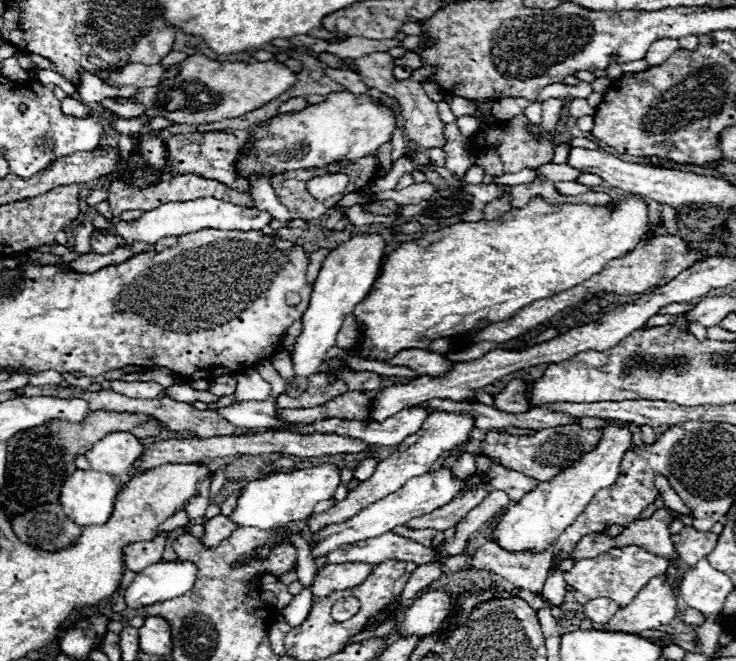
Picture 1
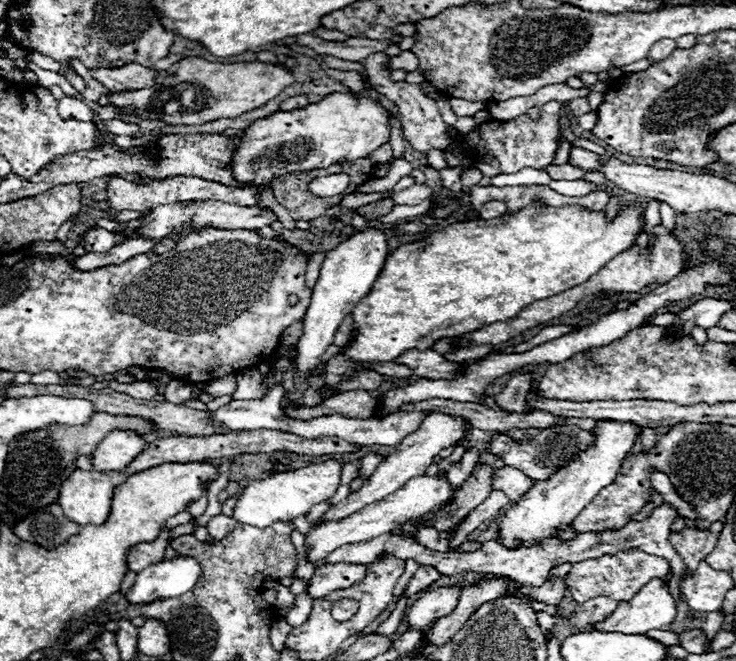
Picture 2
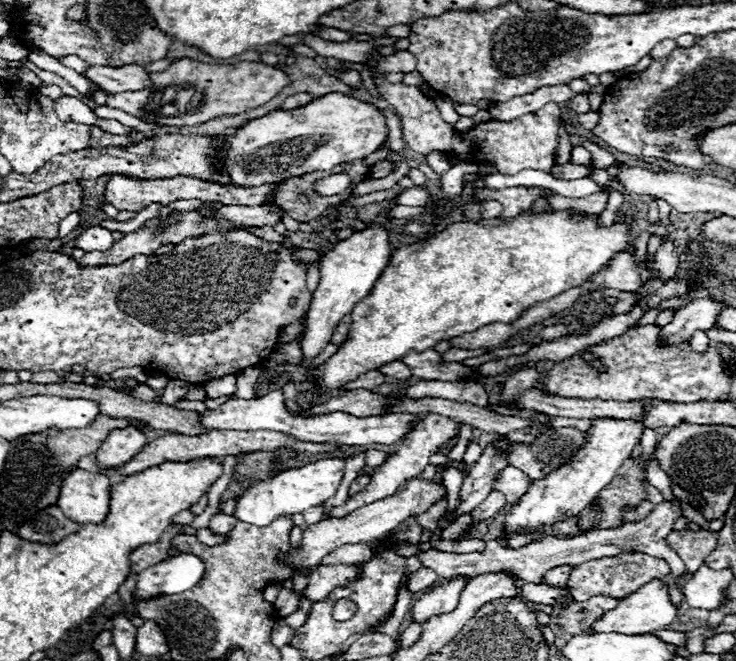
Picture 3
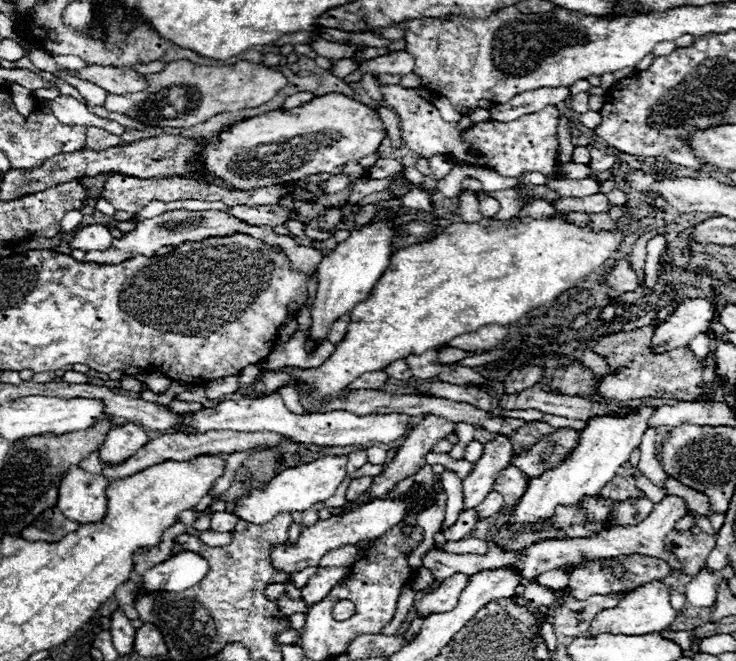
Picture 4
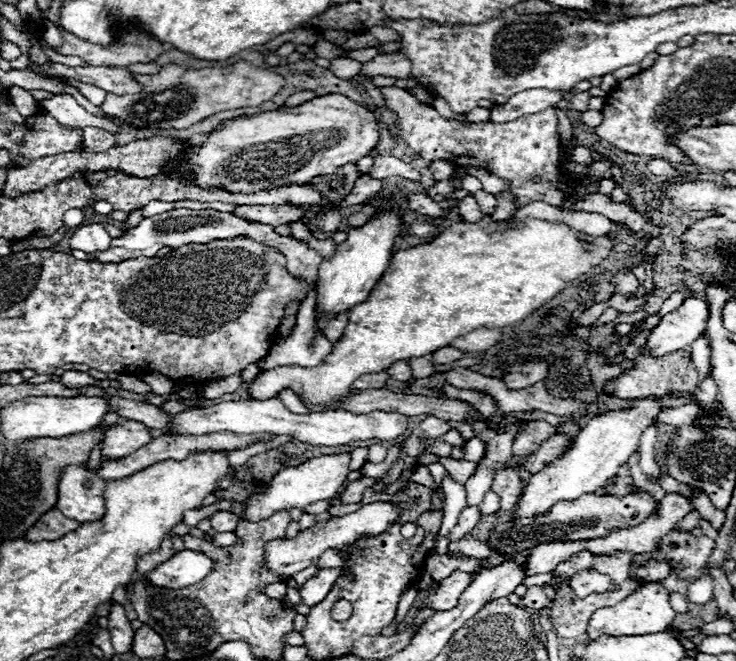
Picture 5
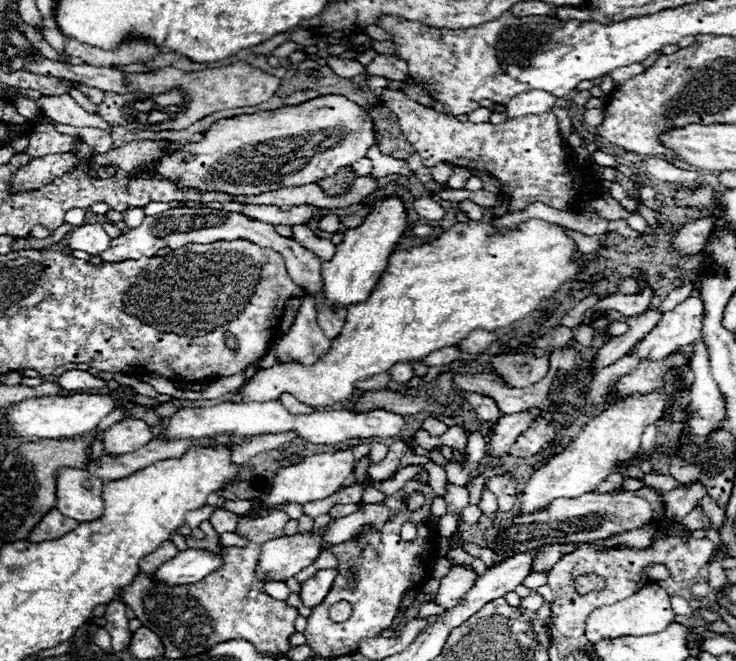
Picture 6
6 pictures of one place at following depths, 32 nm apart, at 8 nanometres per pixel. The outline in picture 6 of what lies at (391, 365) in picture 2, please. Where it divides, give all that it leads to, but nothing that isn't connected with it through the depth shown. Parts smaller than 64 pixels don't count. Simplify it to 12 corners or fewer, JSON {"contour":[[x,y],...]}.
{"contour":[[396,364],[390,374],[396,382],[408,382],[414,376],[412,364]]}

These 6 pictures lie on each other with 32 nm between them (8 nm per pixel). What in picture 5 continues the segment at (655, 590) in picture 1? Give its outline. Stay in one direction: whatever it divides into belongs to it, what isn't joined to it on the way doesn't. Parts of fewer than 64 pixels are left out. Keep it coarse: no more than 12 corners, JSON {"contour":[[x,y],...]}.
{"contour":[[648,582],[596,610],[586,636],[662,632],[676,616],[668,590]]}

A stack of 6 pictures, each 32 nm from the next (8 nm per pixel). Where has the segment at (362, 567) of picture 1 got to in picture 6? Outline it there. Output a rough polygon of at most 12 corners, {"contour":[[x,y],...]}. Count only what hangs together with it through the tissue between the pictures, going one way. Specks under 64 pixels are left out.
{"contour":[[336,570],[316,572],[300,590],[306,608],[330,592]]}

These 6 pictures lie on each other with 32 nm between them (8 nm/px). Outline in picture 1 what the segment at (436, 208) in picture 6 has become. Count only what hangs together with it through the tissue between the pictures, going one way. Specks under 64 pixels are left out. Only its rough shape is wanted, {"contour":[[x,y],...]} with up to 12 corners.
{"contour":[[428,182],[378,192],[376,200],[420,204],[434,194]]}

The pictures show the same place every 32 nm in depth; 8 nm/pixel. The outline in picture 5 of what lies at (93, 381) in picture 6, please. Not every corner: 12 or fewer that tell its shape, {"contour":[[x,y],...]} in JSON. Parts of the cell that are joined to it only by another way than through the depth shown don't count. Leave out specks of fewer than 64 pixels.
{"contour":[[68,370],[60,376],[66,388],[108,388],[110,380],[92,378],[88,372]]}

